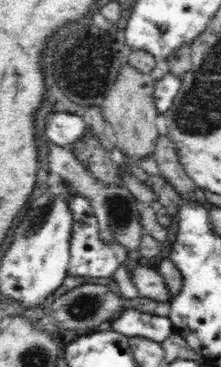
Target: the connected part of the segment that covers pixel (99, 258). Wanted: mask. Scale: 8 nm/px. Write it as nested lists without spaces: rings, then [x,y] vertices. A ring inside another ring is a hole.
[[[72,195],[68,197],[68,202],[74,215],[74,227],[70,238],[67,273],[76,277],[113,277],[120,263],[128,261],[129,251],[116,242],[104,242],[100,238],[98,218],[94,215],[94,208],[84,196]]]

